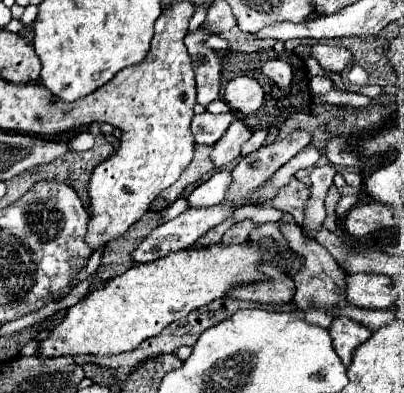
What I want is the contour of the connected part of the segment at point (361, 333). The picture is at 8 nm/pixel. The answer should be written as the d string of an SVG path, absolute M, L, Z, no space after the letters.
M346 317L334 319L334 323L330 325L328 331L332 335L334 349L346 367L352 361L352 351L372 335L372 331L368 327L352 321L352 319L346 319Z

